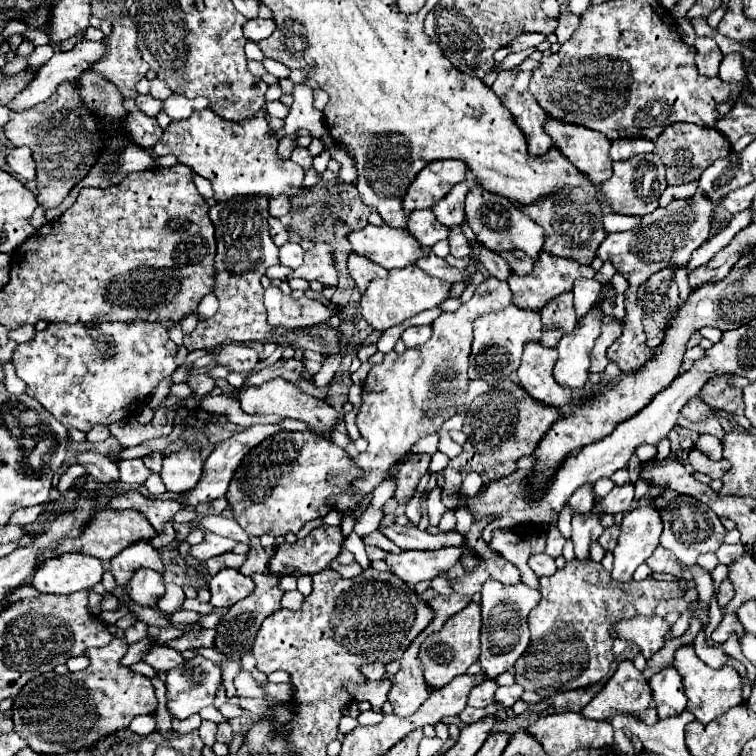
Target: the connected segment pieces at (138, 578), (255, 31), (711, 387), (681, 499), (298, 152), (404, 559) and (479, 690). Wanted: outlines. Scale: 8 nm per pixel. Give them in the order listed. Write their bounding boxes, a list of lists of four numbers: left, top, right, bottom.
[[124,570,164,606],[244,18,274,42],[698,376,744,414],[652,492,724,564],[290,146,312,170],[384,548,460,584],[468,680,498,708]]

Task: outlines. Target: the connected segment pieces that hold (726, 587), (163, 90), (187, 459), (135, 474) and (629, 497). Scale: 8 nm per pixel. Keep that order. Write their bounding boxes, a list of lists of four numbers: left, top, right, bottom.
[[718,578,734,608],[150,78,172,100],[160,444,202,494],[118,458,152,486],[592,482,634,514]]

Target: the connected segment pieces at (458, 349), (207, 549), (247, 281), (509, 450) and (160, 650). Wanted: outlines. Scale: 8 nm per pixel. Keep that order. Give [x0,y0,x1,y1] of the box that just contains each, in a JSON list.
[[330,276,512,510],[190,530,238,562],[184,196,278,350],[438,378,560,494],[144,644,186,672]]

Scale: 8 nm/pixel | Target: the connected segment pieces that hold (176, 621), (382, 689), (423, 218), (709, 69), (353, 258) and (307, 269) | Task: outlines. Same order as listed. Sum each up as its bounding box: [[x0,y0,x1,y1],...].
[[170,610,200,630],[348,678,392,708],[408,210,448,246],[694,36,722,76],[348,252,388,292],[290,244,336,286]]

